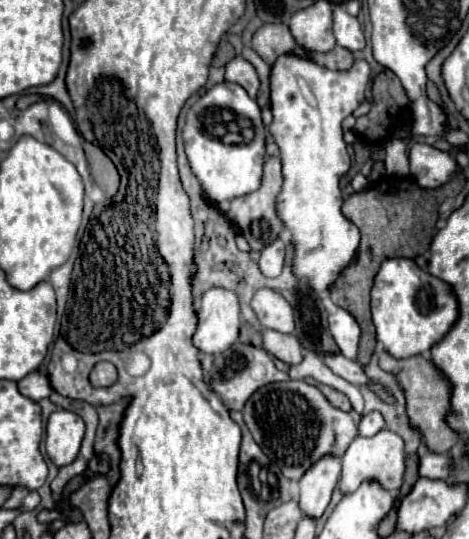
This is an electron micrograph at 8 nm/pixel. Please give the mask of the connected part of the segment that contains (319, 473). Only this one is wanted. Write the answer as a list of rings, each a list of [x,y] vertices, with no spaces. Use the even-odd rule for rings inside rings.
[[[320,458],[300,480],[300,510],[304,516],[320,520],[326,512],[332,492],[340,480],[340,460]]]

